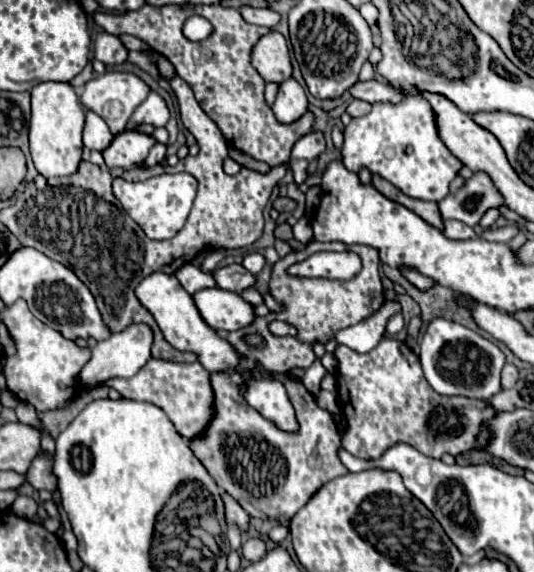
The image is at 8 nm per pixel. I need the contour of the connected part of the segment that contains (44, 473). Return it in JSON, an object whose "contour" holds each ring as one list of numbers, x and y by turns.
{"contour":[[39,452,37,458,33,460,29,472,27,472,27,478,29,478,29,482,31,482,33,488,53,492,55,486,57,486,57,480,55,480,55,476,51,472,51,458,47,458,47,456,43,456]]}

